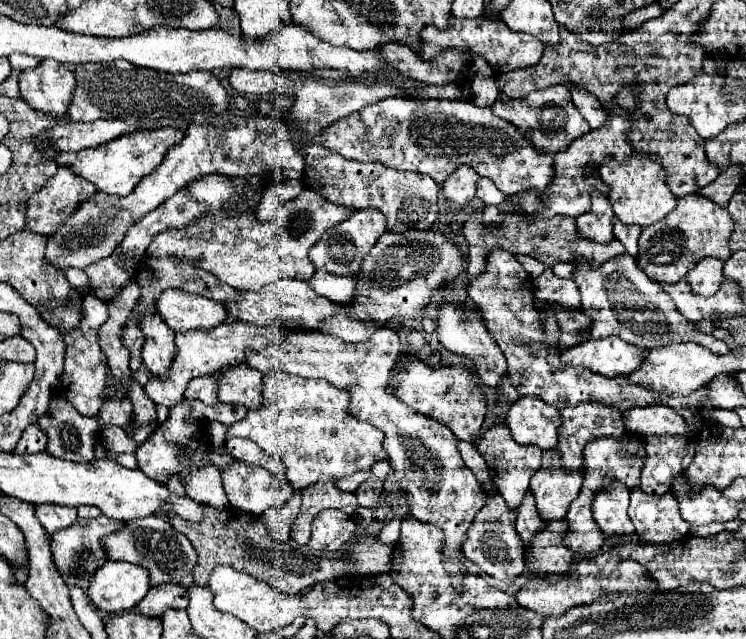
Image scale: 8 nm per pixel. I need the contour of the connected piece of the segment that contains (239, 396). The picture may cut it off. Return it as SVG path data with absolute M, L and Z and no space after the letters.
M235 366L221 376L219 400L229 404L241 404L247 410L261 408L261 382L263 374L249 366Z

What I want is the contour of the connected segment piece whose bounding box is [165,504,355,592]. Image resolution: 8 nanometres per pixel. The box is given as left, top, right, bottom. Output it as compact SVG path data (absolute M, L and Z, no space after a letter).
M205 506L205 518L197 524L185 522L181 518L173 518L171 514L165 514L165 520L183 532L191 544L195 546L199 554L199 562L195 564L193 578L197 586L209 586L209 576L217 566L233 566L257 580L267 582L277 592L287 592L285 586L293 586L293 582L299 582L299 578L307 578L307 582L327 582L341 576L349 576L349 568L355 566L353 560L327 560L319 556L301 554L299 550L291 548L289 544L277 542L267 528L267 522L261 514L245 514L245 510L213 510L213 506Z

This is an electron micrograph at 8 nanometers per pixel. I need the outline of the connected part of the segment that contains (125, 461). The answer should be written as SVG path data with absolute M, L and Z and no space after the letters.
M107 452L107 458L121 464L121 466L127 466L127 468L137 468L137 458L133 454L109 454Z

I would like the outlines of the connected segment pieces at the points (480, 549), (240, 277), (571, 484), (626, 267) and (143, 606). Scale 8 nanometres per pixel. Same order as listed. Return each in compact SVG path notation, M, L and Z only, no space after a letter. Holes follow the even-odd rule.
M489 494L487 504L477 512L473 526L469 526L469 534L465 534L463 554L475 562L481 572L491 574L495 578L513 580L525 570L525 548L515 530L515 512L507 508L501 494Z
M223 174L199 176L197 180L189 182L185 186L185 190L187 190L189 198L193 198L197 202L203 202L207 206L205 214L201 218L197 218L195 224L189 224L183 230L165 230L165 232L157 234L153 238L153 242L151 242L151 246L149 246L147 256L157 256L157 258L161 258L161 256L179 256L179 258L187 258L195 266L201 266L203 270L213 272L219 280L227 282L229 286L233 286L237 290L251 290L251 292L257 292L265 284L271 284L271 282L281 280L281 278L293 278L293 280L311 282L311 278L313 278L316 271L312 262L309 262L311 246L317 244L317 238L321 238L321 234L325 234L325 230L329 230L329 226L337 226L337 222L343 222L345 218L349 218L349 214L355 214L353 208L331 204L321 194L317 194L313 190L303 190L297 198L285 202L269 222L261 222L255 216L257 204L263 198L261 186L245 182L243 192L239 194L235 190L233 180L229 176L223 176ZM233 204L249 204L251 210L241 210L239 214L235 214Z
M545 450L541 468L531 478L531 494L535 498L535 506L539 516L545 522L565 518L569 504L577 498L583 476L579 472L567 474L561 470L561 458L555 450Z
M629 254L617 256L605 262L601 268L589 268L585 262L577 266L575 282L581 292L581 308L585 316L591 318L587 330L581 330L577 336L581 340L589 338L607 338L619 336L621 340L641 346L645 350L653 350L659 346L669 346L675 342L697 342L709 348L713 354L727 354L729 348L725 342L715 336L703 334L695 330L695 324L681 318L677 308L673 306L669 294L659 284L647 278L647 274L637 266L637 260Z
M177 584L151 586L149 594L135 606L135 610L149 618L159 618L169 608L187 608L189 596L187 590Z

